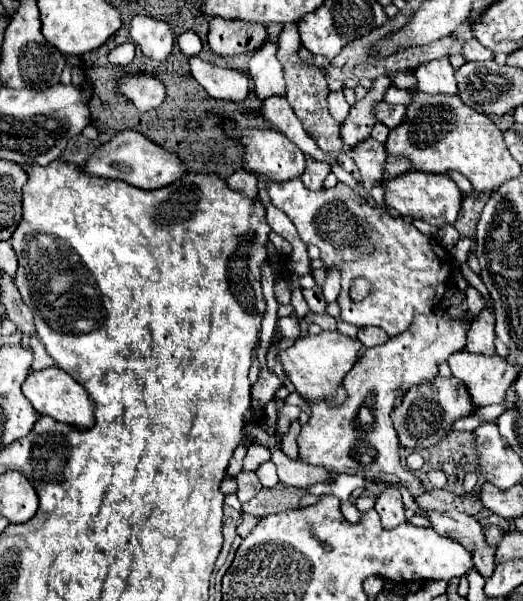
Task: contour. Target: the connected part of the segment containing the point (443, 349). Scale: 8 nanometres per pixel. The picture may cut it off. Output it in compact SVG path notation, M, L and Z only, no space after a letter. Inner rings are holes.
M430 312L416 316L408 332L388 338L388 342L380 346L368 348L344 378L344 388L348 392L344 404L330 406L326 400L312 404L312 416L308 424L302 426L298 436L300 460L314 466L324 466L336 474L346 472L400 484L412 494L412 498L426 494L428 488L400 464L400 444L390 414L396 400L402 398L410 386L432 382L438 376L438 364L446 362L450 354L466 346L466 334L474 320L476 316L470 312L464 312L462 316Z

